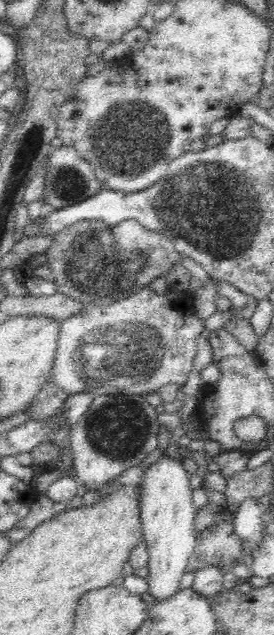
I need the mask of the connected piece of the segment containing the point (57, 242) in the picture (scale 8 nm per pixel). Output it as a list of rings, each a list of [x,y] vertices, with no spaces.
[[[134,219],[122,220],[122,222],[119,222],[114,226],[110,226],[109,224],[106,224],[100,220],[79,220],[74,224],[70,224],[70,226],[66,226],[66,228],[62,228],[60,232],[55,233],[53,235],[53,241],[45,253],[47,258],[46,264],[48,264],[53,270],[57,292],[64,293],[66,296],[76,298],[82,302],[90,301],[96,305],[102,306],[112,304],[112,302],[116,302],[117,300],[133,295],[139,288],[150,285],[150,283],[157,278],[157,276],[166,276],[166,274],[168,274],[168,272],[170,272],[170,270],[173,268],[173,265],[176,263],[181,263],[181,254],[174,248],[174,243],[172,243],[168,237],[165,237],[163,234],[158,232],[146,230],[146,228],[138,224],[137,220]]]

